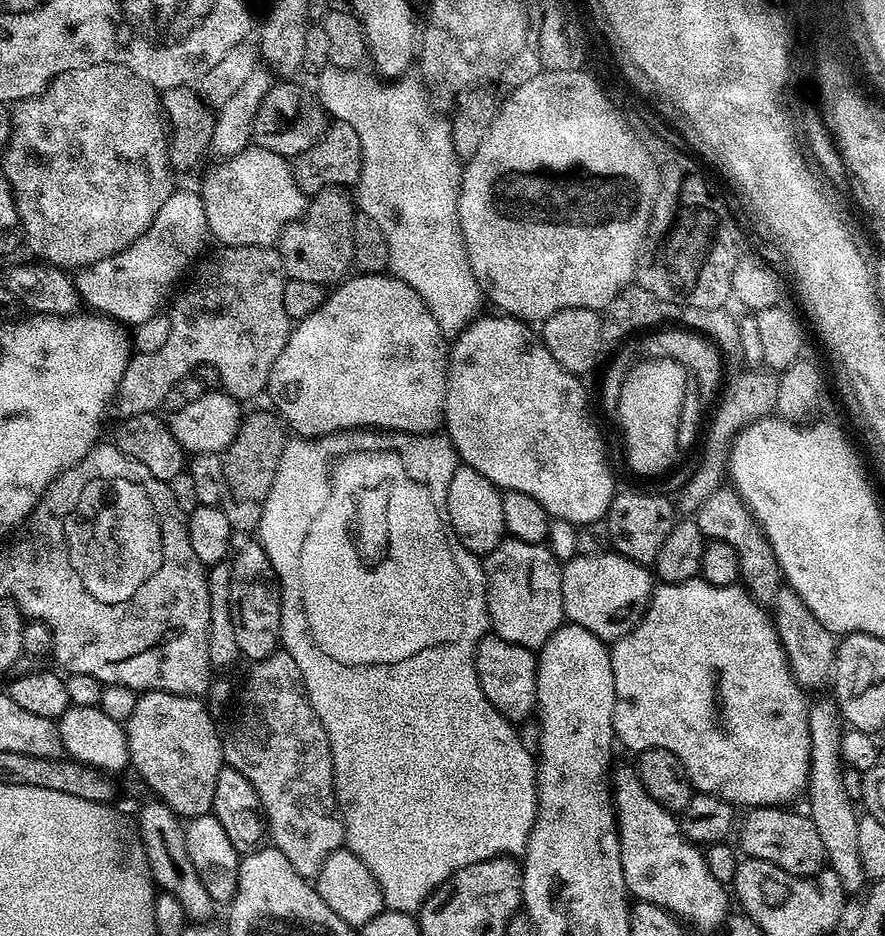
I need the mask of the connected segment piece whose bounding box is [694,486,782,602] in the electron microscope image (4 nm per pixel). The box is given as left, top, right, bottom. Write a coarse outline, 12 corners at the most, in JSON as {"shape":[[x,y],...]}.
{"shape":[[735,487],[694,519],[705,538],[734,546],[743,587],[770,602],[780,563]]}

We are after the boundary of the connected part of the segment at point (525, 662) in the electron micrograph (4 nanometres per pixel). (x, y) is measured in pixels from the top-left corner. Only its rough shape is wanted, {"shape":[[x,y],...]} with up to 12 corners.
{"shape":[[485,634],[482,694],[507,719],[536,708],[533,649]]}

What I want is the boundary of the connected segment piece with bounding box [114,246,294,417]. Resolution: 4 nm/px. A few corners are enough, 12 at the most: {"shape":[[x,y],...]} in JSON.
{"shape":[[224,246],[171,301],[136,352],[121,417],[163,409],[203,364],[247,402],[294,321],[279,251]]}

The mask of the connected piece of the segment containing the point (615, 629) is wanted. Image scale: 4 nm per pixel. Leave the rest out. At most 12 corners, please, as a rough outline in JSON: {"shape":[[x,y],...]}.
{"shape":[[573,555],[562,574],[571,623],[615,642],[654,591],[645,565]]}

